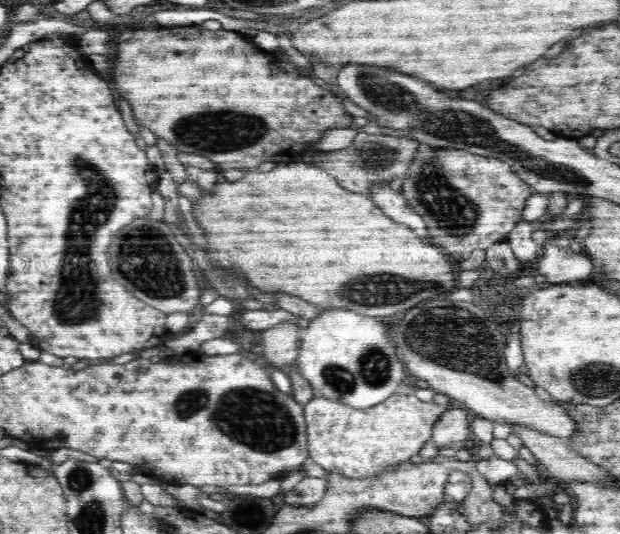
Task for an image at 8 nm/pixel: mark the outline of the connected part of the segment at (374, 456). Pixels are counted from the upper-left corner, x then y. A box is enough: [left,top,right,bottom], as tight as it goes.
[304,391,450,479]

